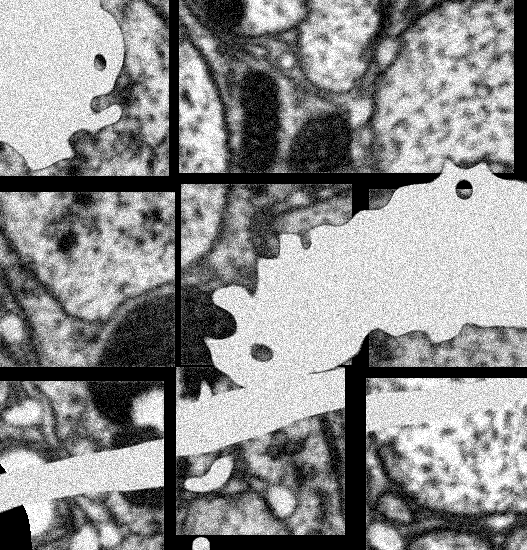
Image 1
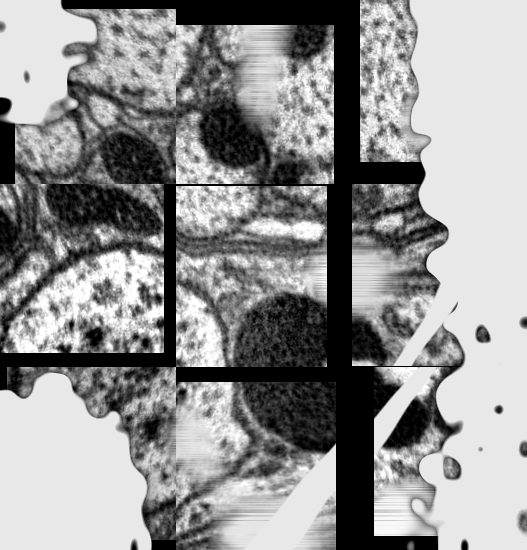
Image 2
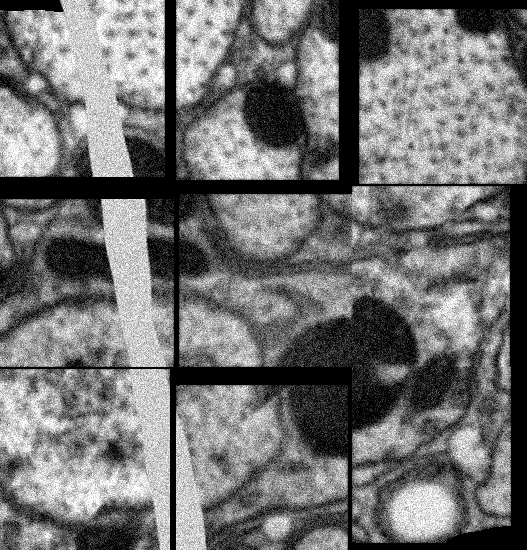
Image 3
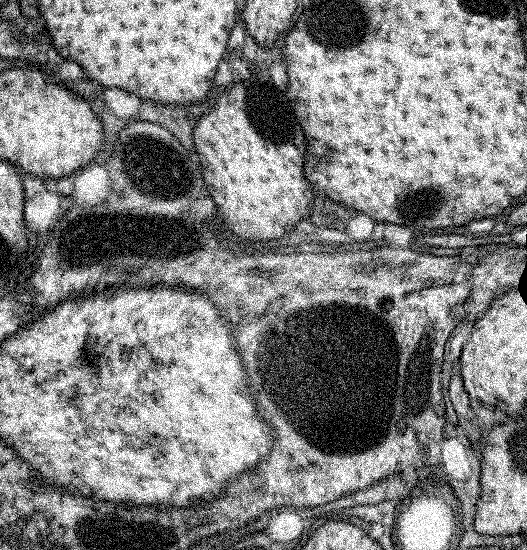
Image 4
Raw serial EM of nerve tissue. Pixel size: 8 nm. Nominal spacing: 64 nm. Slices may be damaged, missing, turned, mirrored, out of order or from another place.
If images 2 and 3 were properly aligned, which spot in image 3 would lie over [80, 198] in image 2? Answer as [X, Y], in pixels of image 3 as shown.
[76, 253]

